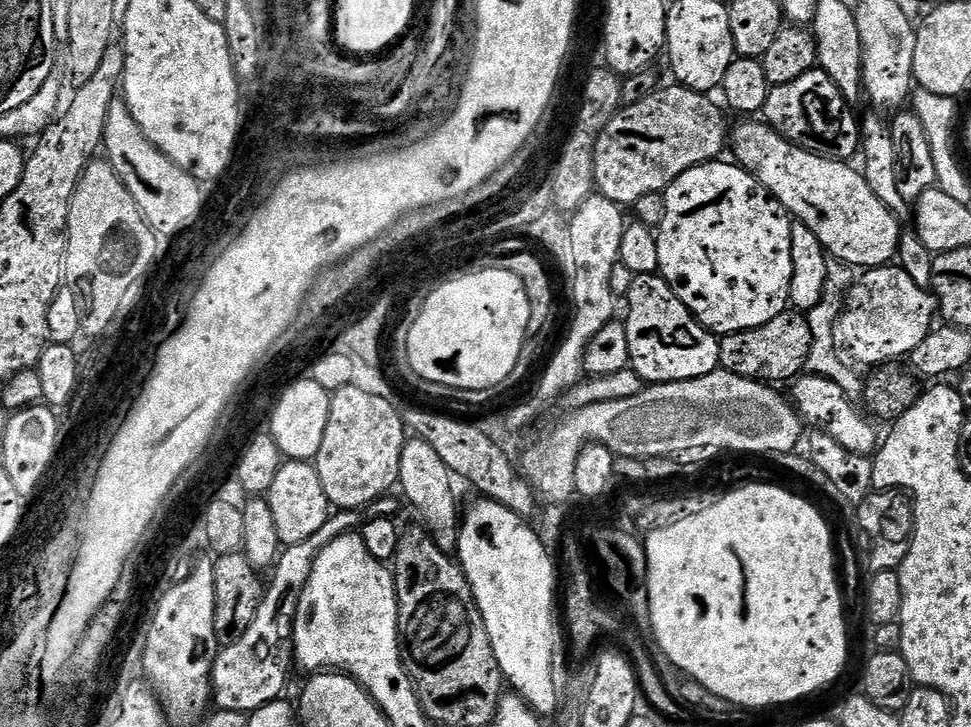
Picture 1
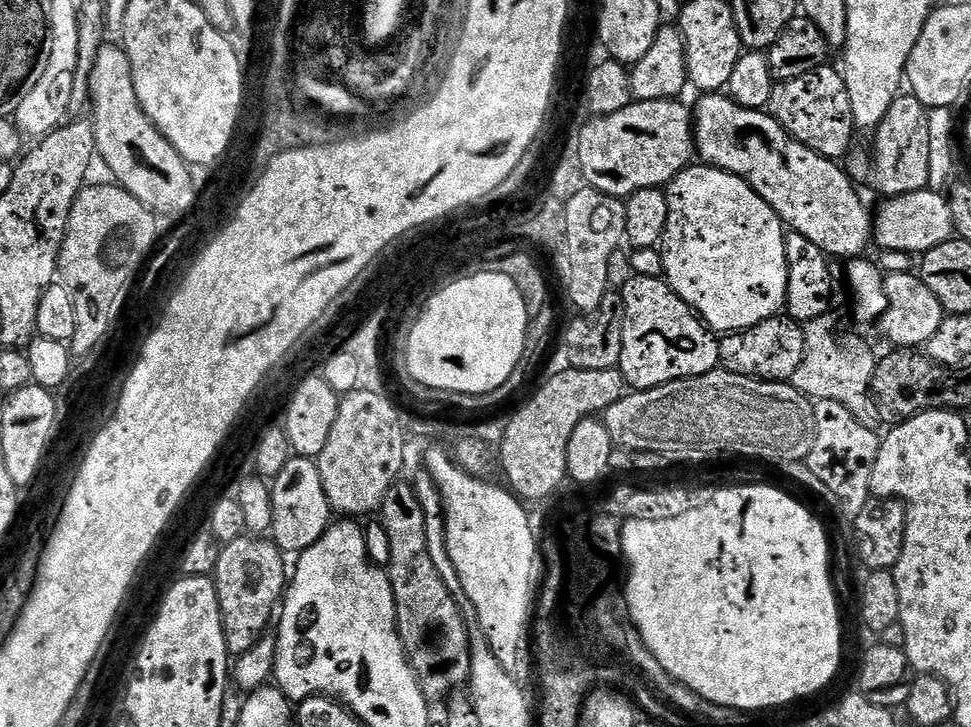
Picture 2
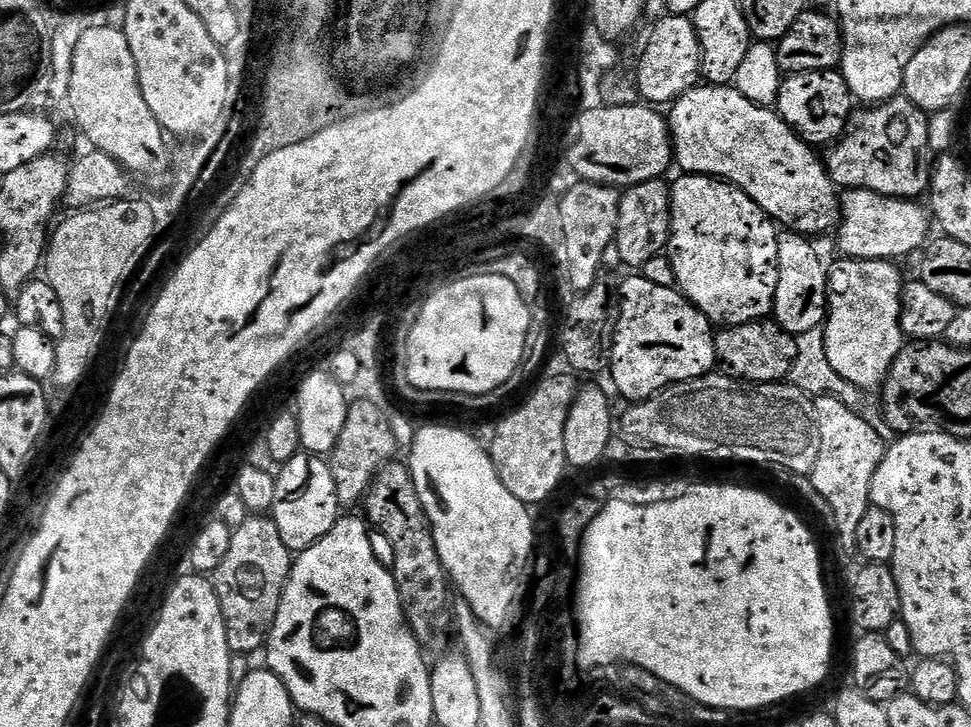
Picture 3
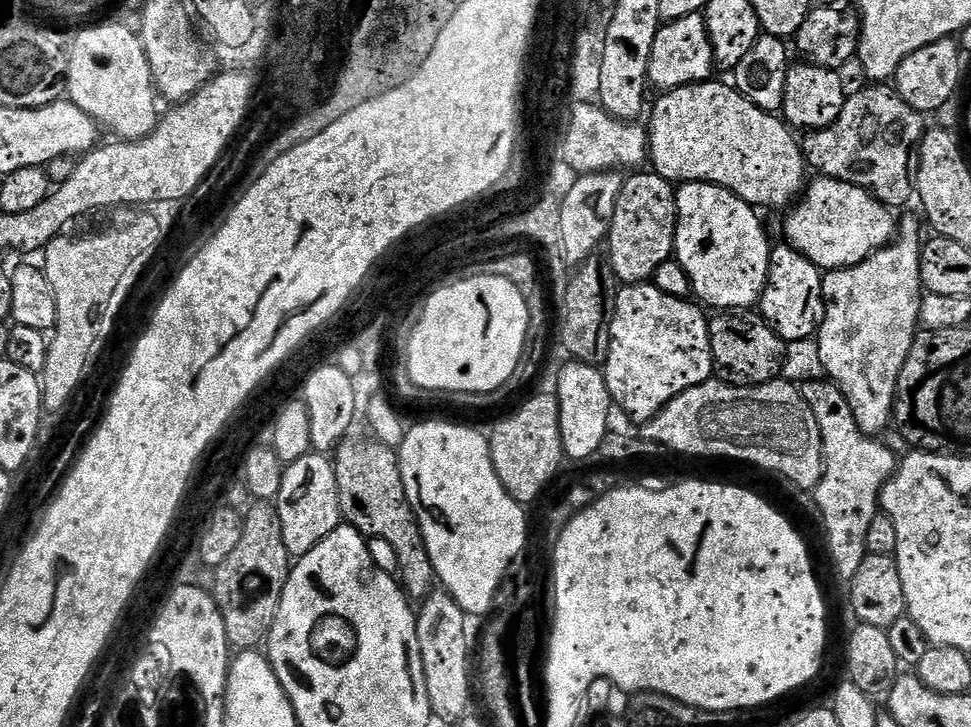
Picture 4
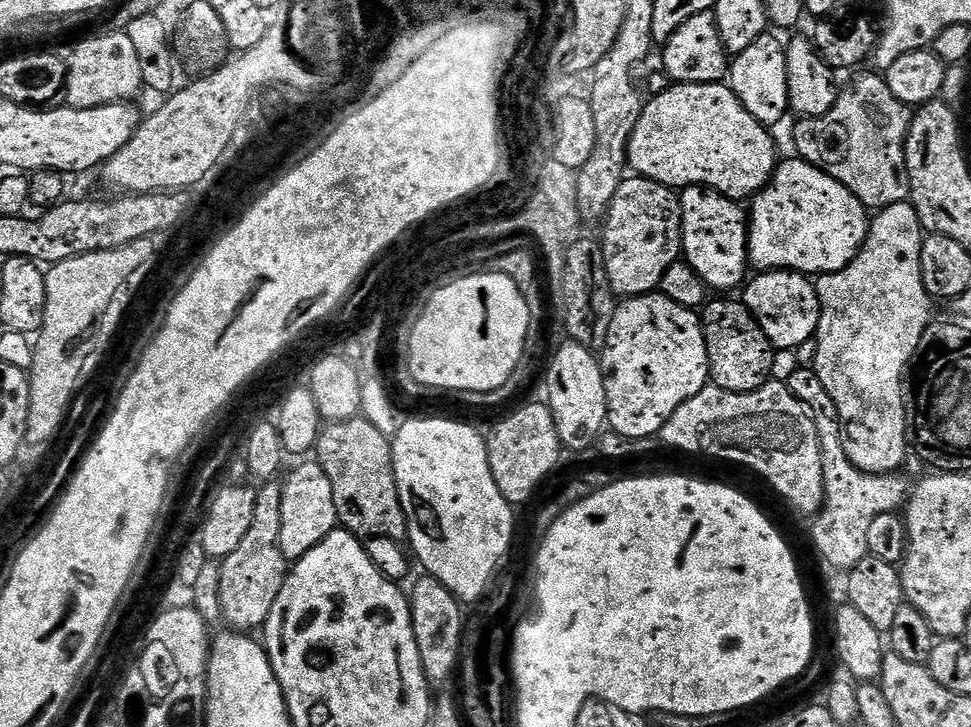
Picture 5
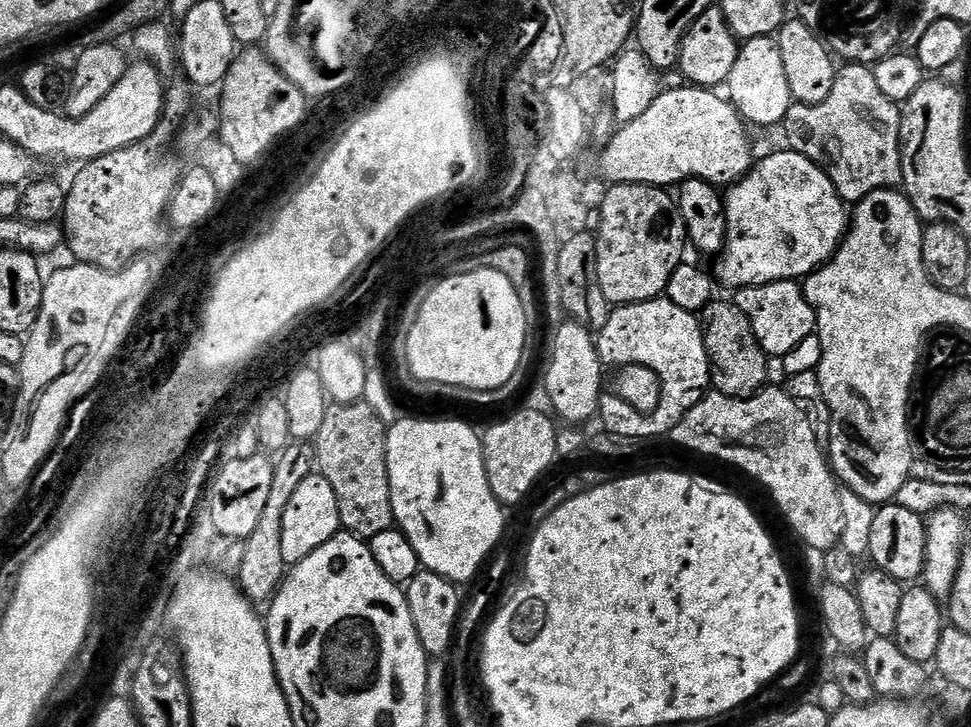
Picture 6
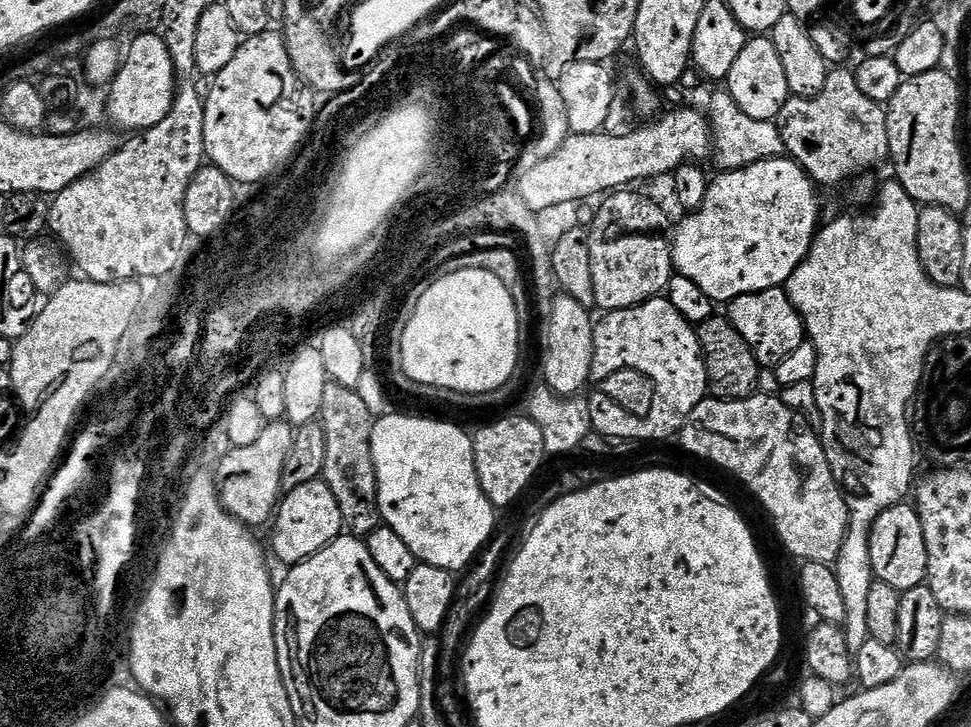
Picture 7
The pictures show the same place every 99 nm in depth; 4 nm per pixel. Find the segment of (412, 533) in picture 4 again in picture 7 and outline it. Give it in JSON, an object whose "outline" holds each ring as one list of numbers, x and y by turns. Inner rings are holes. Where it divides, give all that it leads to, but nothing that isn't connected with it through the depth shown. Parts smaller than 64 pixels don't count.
{"outline":[[328,381,318,417,326,430,326,466,322,479,338,501,345,529,357,538,366,538,382,524,378,510,378,474,374,470,372,453,374,419,357,389]]}

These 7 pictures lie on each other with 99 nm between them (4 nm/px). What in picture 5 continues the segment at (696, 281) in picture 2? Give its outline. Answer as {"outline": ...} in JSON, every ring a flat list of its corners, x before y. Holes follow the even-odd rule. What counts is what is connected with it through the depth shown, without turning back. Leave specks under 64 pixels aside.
{"outline":[[693,186,679,193,682,210,683,259,708,285,709,289,736,288,745,283,750,272,748,262,749,217,737,201,713,188]]}

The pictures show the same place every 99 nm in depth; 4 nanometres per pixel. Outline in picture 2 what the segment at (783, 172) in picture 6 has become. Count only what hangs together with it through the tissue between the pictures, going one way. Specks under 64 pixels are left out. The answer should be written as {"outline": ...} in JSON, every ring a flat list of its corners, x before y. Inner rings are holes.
{"outline":[[911,192,893,196,874,212,874,244,888,252,923,254,942,242,953,239,952,211,944,192]]}

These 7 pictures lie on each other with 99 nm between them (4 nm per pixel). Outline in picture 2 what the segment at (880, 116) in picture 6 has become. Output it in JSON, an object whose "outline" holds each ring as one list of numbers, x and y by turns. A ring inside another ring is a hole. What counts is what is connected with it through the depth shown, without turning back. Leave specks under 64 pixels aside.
{"outline":[[901,94,890,110,886,110,886,118,882,118,880,125,874,129,873,136,876,137,872,140,872,157,855,154,847,157,846,171,853,181,869,184,884,198,925,191,930,178,929,109,918,102,916,96]]}

